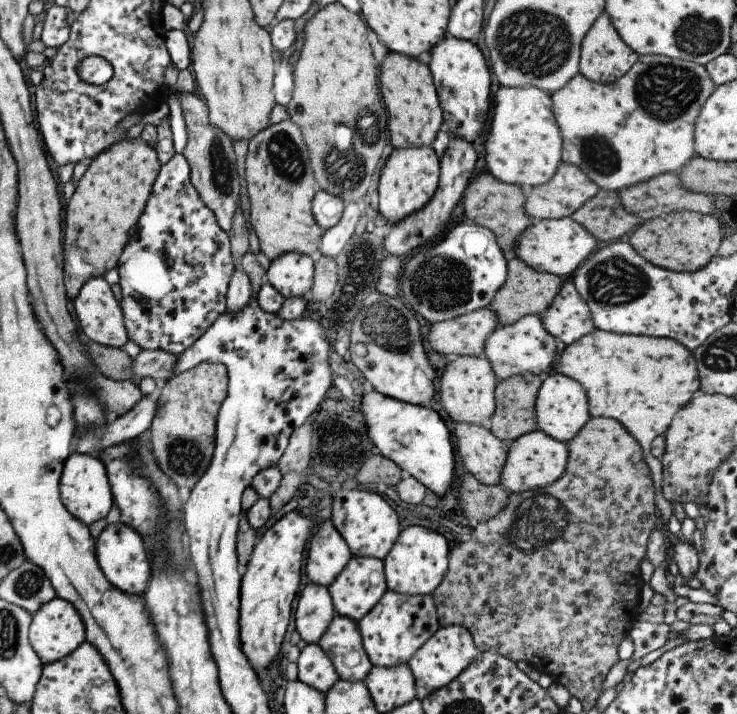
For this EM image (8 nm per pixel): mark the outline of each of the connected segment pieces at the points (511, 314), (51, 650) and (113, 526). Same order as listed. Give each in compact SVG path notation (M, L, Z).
M515 256L508 257L506 267L508 270L506 279L487 306L491 312L495 313L498 325L513 324L516 320L519 320L519 317L525 315L539 316L554 299L560 284L565 279L549 273L535 271Z
M53 597L31 615L31 622L28 626L28 641L41 664L49 664L69 655L85 641L84 624L70 602Z
M117 521L105 525L94 541L96 561L105 578L125 594L143 595L151 575L148 552L139 533Z

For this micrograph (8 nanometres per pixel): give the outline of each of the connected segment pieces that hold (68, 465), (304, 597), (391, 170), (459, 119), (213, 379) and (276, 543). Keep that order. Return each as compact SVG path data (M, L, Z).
M69 453L63 463L58 493L65 510L86 525L105 518L114 503L104 464L97 455Z
M309 583L299 593L293 622L301 639L316 643L335 614L327 587Z
M429 146L393 149L380 169L378 182L374 183L378 200L373 207L390 224L418 211L431 198L438 185L438 156Z
M446 34L429 50L429 69L438 101L443 111L443 123L451 136L472 144L485 128L491 110L491 72L475 42Z
M202 360L193 368L173 375L160 384L160 393L156 398L156 407L149 432L151 450L156 465L165 476L172 480L177 488L193 488L193 485L206 471L214 447L216 414L226 395L226 368L221 363Z
M301 510L285 514L257 539L249 555L245 573L240 578L238 625L241 652L257 675L264 673L279 656L281 640L283 640L283 634L287 632L285 626L289 624L289 618L291 618L291 603L295 599L299 580L301 580L301 564L307 550L309 527L310 521L302 516Z

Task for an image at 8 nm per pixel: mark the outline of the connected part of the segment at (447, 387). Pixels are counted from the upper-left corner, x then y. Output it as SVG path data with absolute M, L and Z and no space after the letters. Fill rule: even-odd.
M450 357L439 376L439 386L436 386L439 390L439 404L455 423L486 425L495 408L494 390L498 382L485 357Z

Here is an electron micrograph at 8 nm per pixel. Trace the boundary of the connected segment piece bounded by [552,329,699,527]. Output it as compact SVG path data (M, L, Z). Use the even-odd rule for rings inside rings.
M593 330L559 352L552 372L578 382L586 392L591 417L618 420L639 443L643 461L651 472L660 524L673 515L671 503L661 494L661 462L650 453L651 441L663 435L672 416L699 390L695 359L682 344L665 337L620 335Z

